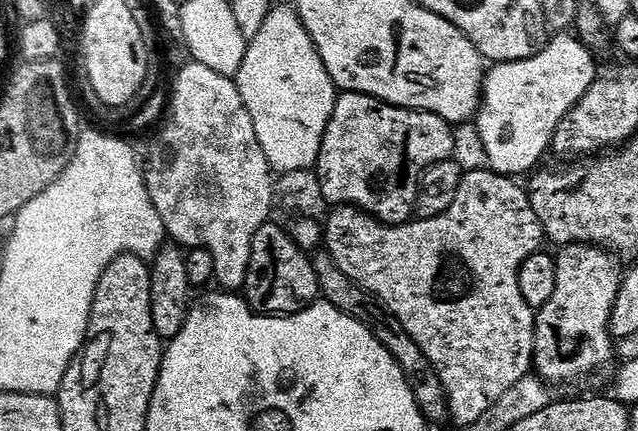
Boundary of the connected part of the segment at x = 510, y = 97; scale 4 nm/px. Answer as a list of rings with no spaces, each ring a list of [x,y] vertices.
[[[561,32],[550,37],[534,58],[498,62],[486,73],[475,127],[489,157],[488,169],[496,174],[518,176],[528,175],[542,165],[541,157],[550,153],[559,124],[599,77],[593,54],[580,38]]]

